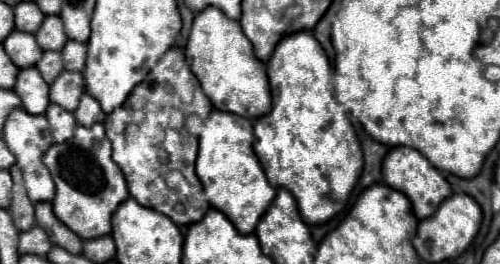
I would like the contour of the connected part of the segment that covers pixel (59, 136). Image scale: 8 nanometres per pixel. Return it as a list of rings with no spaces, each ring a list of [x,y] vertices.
[[[51,104],[47,108],[45,118],[49,120],[49,130],[51,130],[51,136],[55,142],[67,142],[73,136],[77,122],[75,122],[75,116],[71,112],[67,112],[65,108]]]

